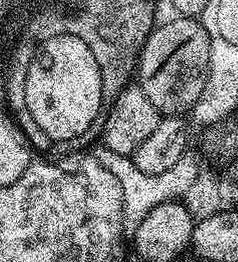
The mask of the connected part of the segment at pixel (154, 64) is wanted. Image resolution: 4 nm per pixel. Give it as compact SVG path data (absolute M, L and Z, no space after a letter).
M175 17L157 24L147 37L136 68L136 79L161 116L183 116L205 90L209 63L209 33L203 22L193 17Z

